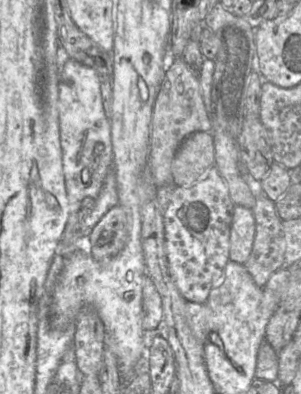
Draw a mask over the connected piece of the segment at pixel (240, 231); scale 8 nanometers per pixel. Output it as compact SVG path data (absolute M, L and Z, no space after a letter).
M240 205L233 209L230 228L229 260L244 264L251 253L256 231L252 210Z

